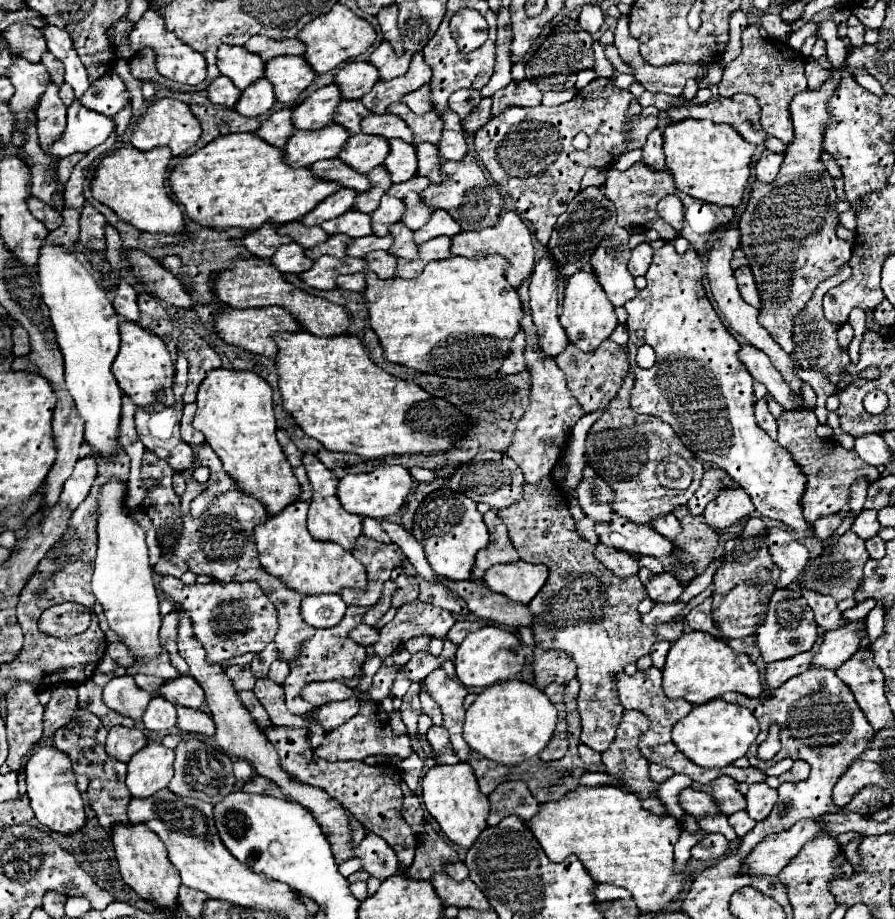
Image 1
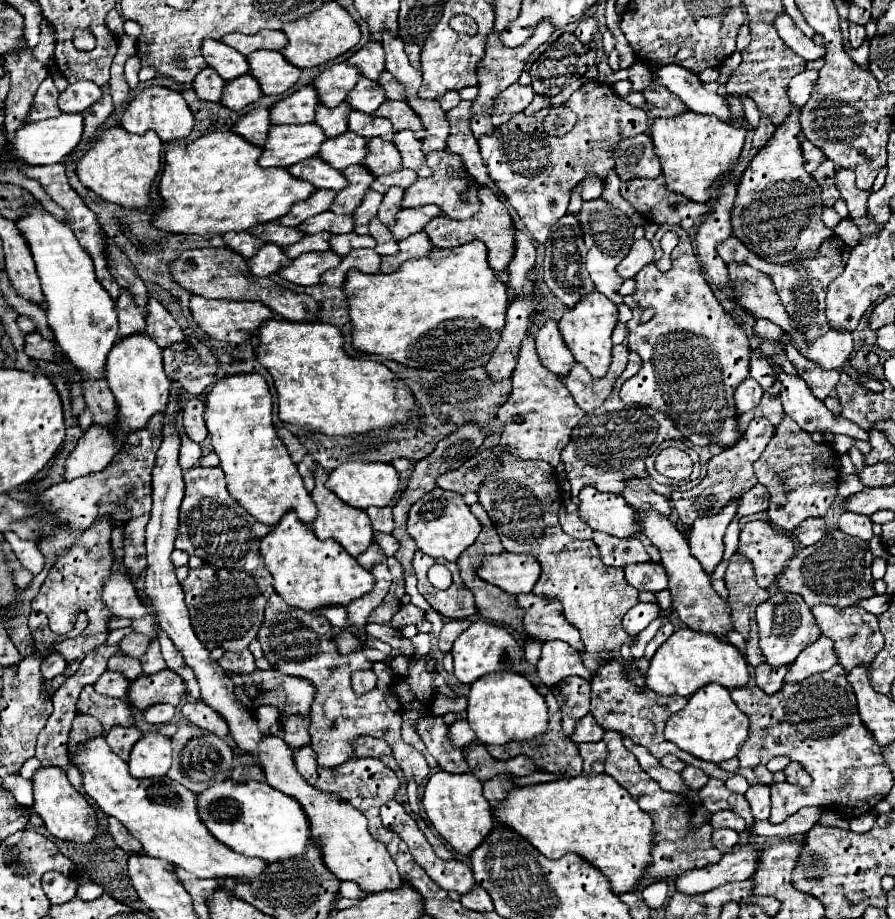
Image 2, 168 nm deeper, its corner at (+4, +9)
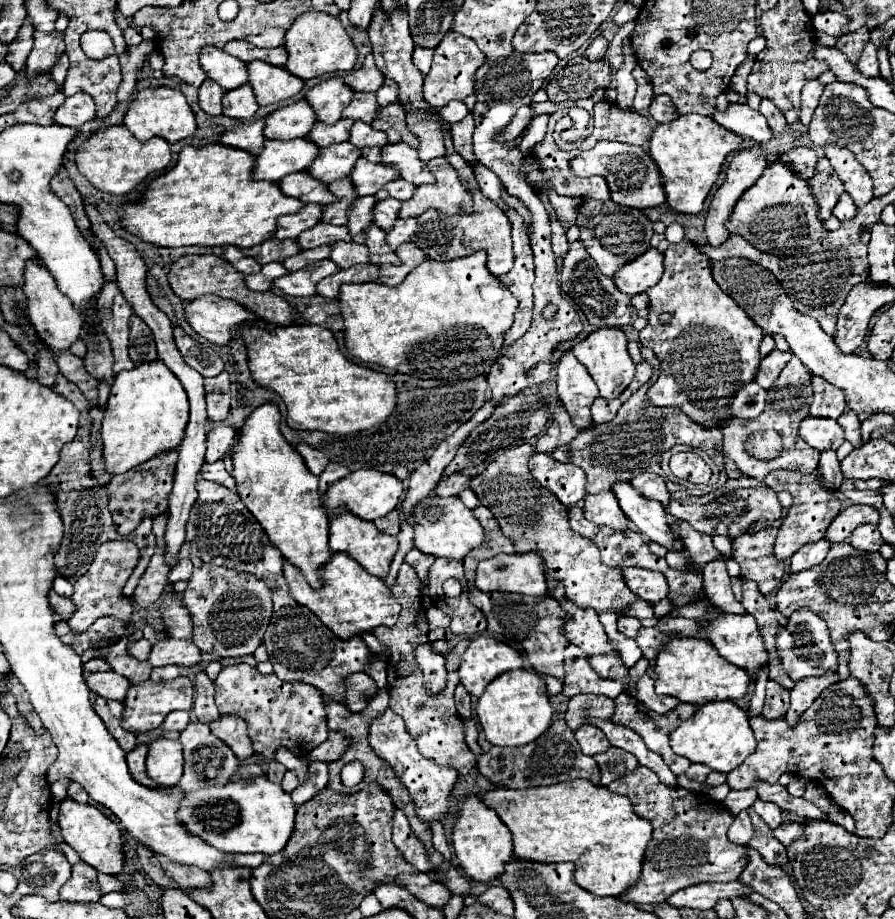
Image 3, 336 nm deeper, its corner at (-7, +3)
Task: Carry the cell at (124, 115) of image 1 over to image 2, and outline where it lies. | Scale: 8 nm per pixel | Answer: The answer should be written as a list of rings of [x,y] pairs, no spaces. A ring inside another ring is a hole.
[[[129,56],[129,60],[125,62],[125,78],[127,78],[127,84],[131,90],[137,88],[139,80],[137,80],[137,72],[139,72],[141,64],[139,64],[139,58],[137,56]]]

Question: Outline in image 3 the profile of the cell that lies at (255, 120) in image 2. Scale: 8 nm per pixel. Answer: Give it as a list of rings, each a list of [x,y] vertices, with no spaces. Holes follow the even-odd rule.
[[[262,118],[254,120],[254,122],[246,122],[246,124],[240,124],[238,128],[232,128],[230,132],[224,132],[224,136],[222,136],[222,140],[218,140],[218,144],[240,148],[240,150],[250,152],[252,156],[258,156],[262,152],[262,142],[264,142],[262,130],[264,130]]]

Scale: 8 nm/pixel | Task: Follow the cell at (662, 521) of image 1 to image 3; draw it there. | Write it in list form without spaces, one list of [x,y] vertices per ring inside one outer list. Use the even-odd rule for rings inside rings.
[[[640,472],[638,476],[634,476],[634,480],[630,480],[632,486],[646,498],[652,498],[652,500],[658,500],[662,506],[668,504],[668,490],[666,490],[666,484],[664,480],[658,476],[658,474],[652,474],[652,472]]]

